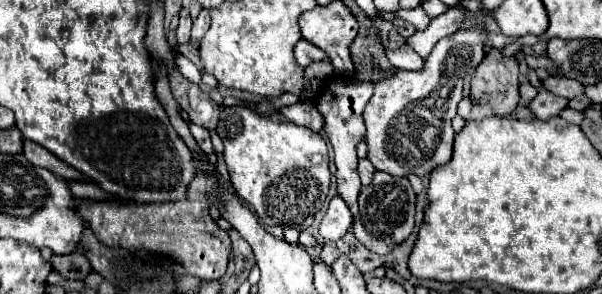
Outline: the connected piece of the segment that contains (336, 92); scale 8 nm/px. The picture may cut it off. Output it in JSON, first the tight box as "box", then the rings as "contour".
{"box":[316,73,374,207],"contour":[[[332,73],[322,81],[322,91],[316,97],[316,107],[324,115],[324,121],[326,121],[324,133],[328,135],[328,139],[334,147],[334,161],[336,161],[336,169],[338,169],[336,171],[338,193],[342,199],[346,199],[348,207],[354,207],[360,187],[362,187],[358,171],[356,171],[356,163],[358,163],[356,145],[360,143],[360,139],[364,137],[364,131],[366,131],[364,121],[362,121],[362,111],[374,91],[374,83],[354,83],[354,81],[356,79],[352,75],[346,77],[346,75]]]}

